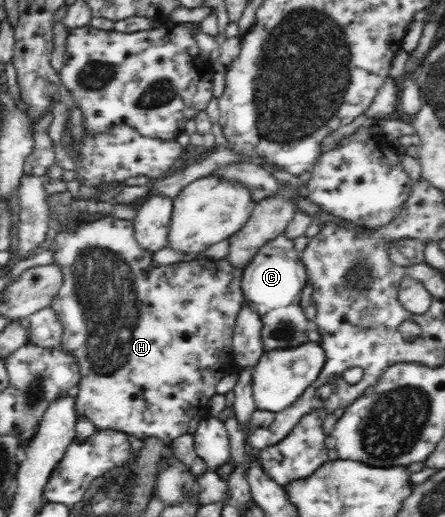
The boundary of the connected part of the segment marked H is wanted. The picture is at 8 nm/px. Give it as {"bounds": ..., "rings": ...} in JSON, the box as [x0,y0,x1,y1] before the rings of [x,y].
{"bounds":[51,216,244,445],"rings":[[[103,216],[93,222],[83,223],[69,232],[61,232],[51,247],[57,249],[56,264],[62,264],[64,279],[51,306],[59,313],[64,328],[61,345],[69,349],[80,364],[80,381],[75,387],[77,412],[79,417],[89,419],[98,430],[115,429],[125,434],[134,434],[137,438],[158,437],[167,445],[180,433],[188,431],[188,424],[194,414],[208,408],[210,398],[215,395],[217,382],[230,370],[236,370],[233,358],[232,335],[236,313],[244,299],[242,280],[244,266],[236,266],[228,257],[218,260],[202,259],[192,262],[174,263],[170,266],[150,267],[147,273],[142,270],[150,265],[151,251],[143,250],[134,239],[132,222],[116,216]]]}

